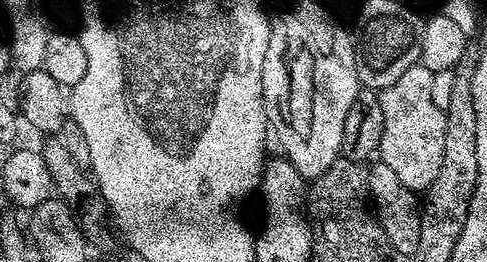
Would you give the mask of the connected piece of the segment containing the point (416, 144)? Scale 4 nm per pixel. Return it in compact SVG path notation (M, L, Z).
M421 63L411 66L392 86L380 89L383 108L383 134L379 149L380 163L395 170L399 182L416 194L424 193L435 182L443 166L443 145L447 135L445 109L435 106L431 98L431 78L434 72Z

